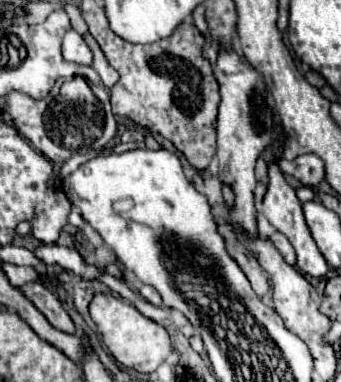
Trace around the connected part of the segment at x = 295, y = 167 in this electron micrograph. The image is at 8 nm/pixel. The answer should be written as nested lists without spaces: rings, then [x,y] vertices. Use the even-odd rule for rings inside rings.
[[[303,154],[295,160],[279,160],[279,166],[285,174],[297,178],[303,186],[317,188],[321,180],[325,180],[325,164],[317,154]]]

